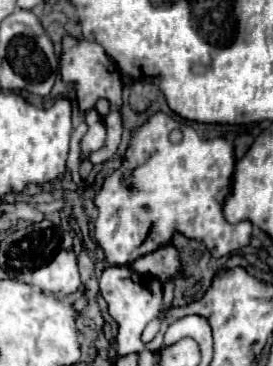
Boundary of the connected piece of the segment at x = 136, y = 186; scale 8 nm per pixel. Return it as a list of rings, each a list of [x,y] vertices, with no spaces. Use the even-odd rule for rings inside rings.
[[[156,113],[146,125],[142,125],[134,139],[130,149],[142,149],[142,159],[140,163],[126,163],[122,169],[118,169],[112,177],[108,177],[108,187],[104,183],[104,191],[96,195],[96,205],[98,205],[98,219],[95,222],[94,238],[102,251],[106,253],[106,261],[110,265],[128,265],[136,261],[138,257],[144,255],[144,245],[146,253],[152,253],[154,249],[170,243],[174,231],[184,233],[186,237],[200,239],[206,243],[208,251],[212,257],[224,257],[240,247],[250,245],[252,239],[252,223],[242,223],[242,225],[230,225],[224,219],[224,201],[226,201],[226,173],[228,173],[228,193],[232,185],[232,173],[234,173],[234,147],[226,139],[212,139],[204,141],[198,137],[198,133],[184,123],[184,119],[174,119],[166,113]],[[172,129],[182,129],[184,139],[180,145],[170,143],[168,135]]]

